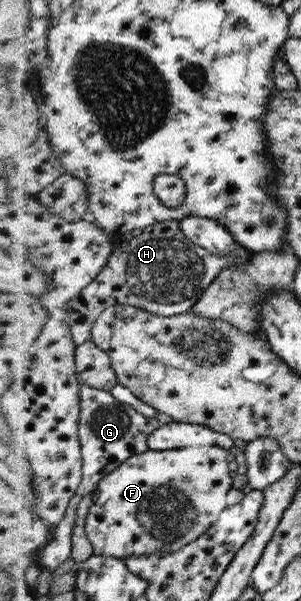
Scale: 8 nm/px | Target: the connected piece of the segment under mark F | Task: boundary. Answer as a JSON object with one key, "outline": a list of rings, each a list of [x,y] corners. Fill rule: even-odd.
{"outline":[[[219,446],[149,450],[106,476],[94,494],[87,534],[95,555],[127,559],[138,554],[179,550],[215,527],[230,507],[234,451]]]}

